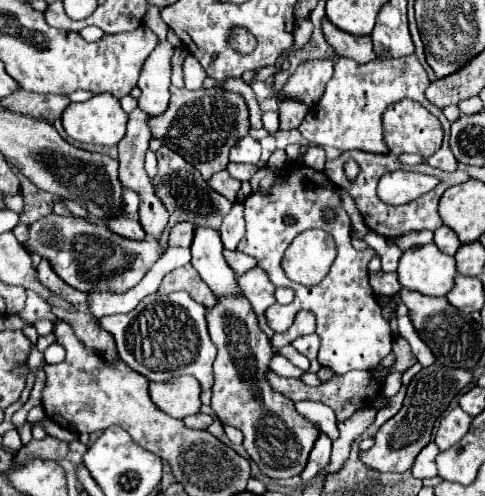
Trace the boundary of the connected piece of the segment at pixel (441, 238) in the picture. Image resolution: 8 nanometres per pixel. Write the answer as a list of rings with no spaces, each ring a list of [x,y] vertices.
[[[441,225],[439,229],[435,229],[435,245],[447,255],[455,255],[457,249],[461,247],[457,233],[453,229],[449,229],[447,225]]]

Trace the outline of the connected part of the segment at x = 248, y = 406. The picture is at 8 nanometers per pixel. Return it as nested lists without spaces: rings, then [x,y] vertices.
[[[243,293],[217,297],[215,307],[207,309],[207,329],[217,347],[215,385],[211,407],[221,425],[237,427],[245,441],[249,457],[259,465],[261,473],[271,479],[289,479],[305,469],[305,461],[319,437],[319,429],[295,411],[295,403],[273,391],[265,379],[273,349],[265,333],[257,325],[251,303]]]

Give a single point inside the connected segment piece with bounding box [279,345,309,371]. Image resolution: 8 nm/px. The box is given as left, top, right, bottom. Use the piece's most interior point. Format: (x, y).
(293, 355)

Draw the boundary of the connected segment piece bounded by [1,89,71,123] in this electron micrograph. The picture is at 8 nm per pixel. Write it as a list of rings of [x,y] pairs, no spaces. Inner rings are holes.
[[[15,91],[13,95],[1,99],[1,105],[5,109],[17,111],[17,113],[25,113],[25,115],[33,115],[39,119],[47,119],[49,123],[61,119],[61,113],[65,111],[65,107],[71,103],[71,99],[65,97],[57,97],[57,95],[37,95],[37,93],[29,93],[29,91]]]

